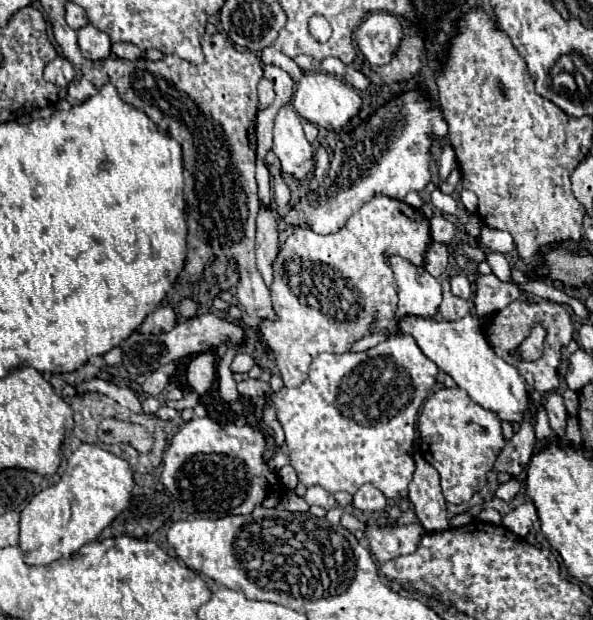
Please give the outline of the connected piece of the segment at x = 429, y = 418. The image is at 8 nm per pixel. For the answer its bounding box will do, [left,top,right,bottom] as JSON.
[418,388,504,504]

